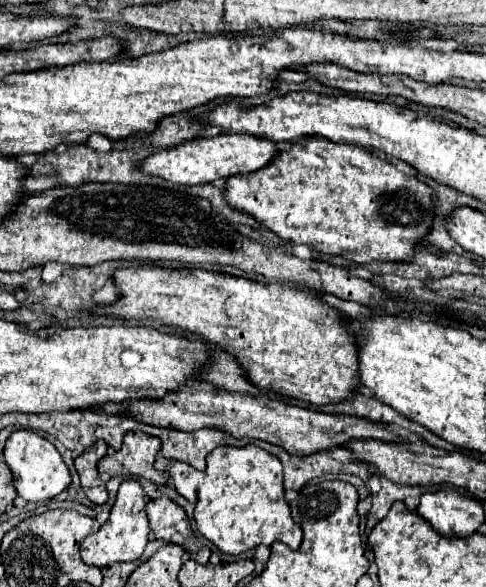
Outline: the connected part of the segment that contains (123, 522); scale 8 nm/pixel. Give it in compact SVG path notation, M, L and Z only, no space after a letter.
M124 480L118 488L118 496L110 510L110 518L100 526L98 532L82 540L80 556L86 564L92 564L96 568L104 568L114 562L132 562L142 556L148 544L148 534L150 534L150 528L148 528L148 518L146 518L144 490L136 480Z

